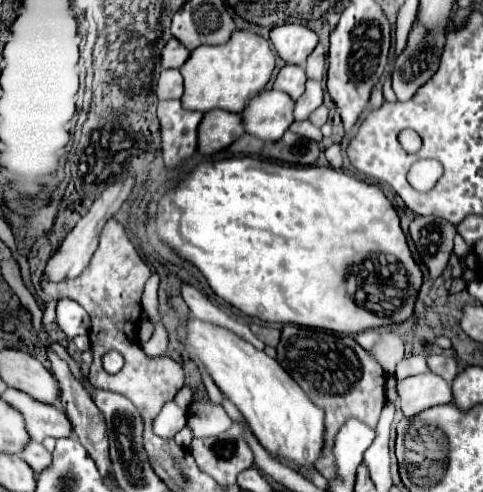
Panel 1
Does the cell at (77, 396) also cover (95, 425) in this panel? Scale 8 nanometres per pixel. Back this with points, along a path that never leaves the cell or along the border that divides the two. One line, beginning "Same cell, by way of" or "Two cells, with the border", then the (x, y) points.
Same cell, by way of (91, 411)

